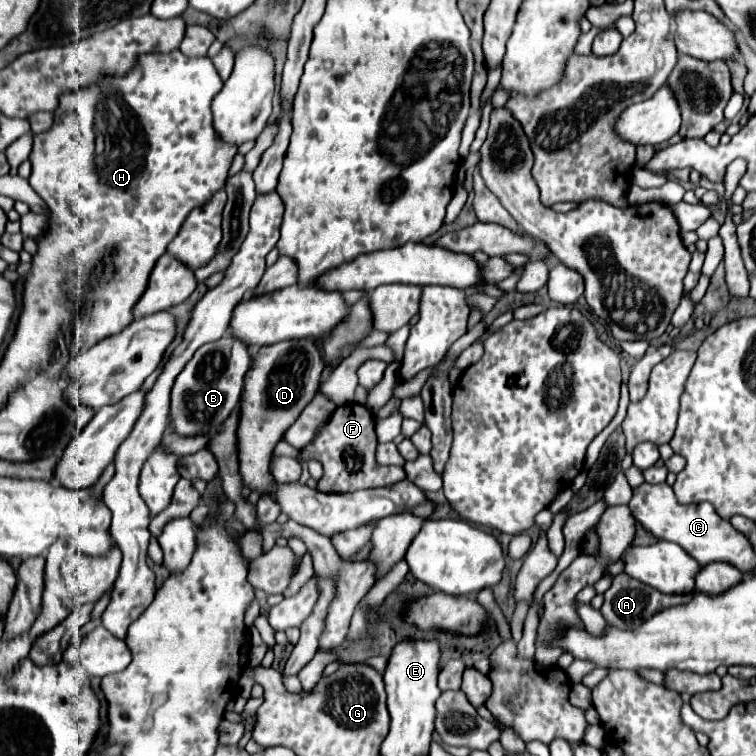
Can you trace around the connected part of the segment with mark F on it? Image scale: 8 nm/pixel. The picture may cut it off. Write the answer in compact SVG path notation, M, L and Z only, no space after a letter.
M346 404L334 410L330 422L324 426L320 436L306 450L302 450L302 458L316 458L322 462L324 476L316 484L316 488L322 492L356 492L364 488L382 488L406 478L406 472L400 466L378 466L374 452L376 432L370 410L360 404Z

